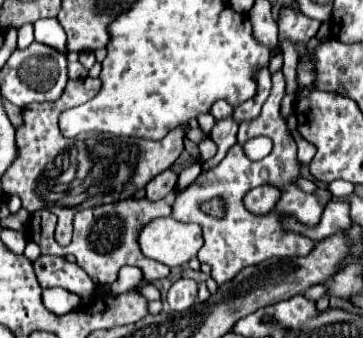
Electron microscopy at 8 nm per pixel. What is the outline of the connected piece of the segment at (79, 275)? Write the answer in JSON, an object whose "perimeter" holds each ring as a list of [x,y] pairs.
{"perimeter":[[[42,255],[38,261],[34,261],[34,271],[42,289],[62,287],[82,299],[90,299],[96,291],[92,279],[76,263],[68,263],[64,257]]]}

